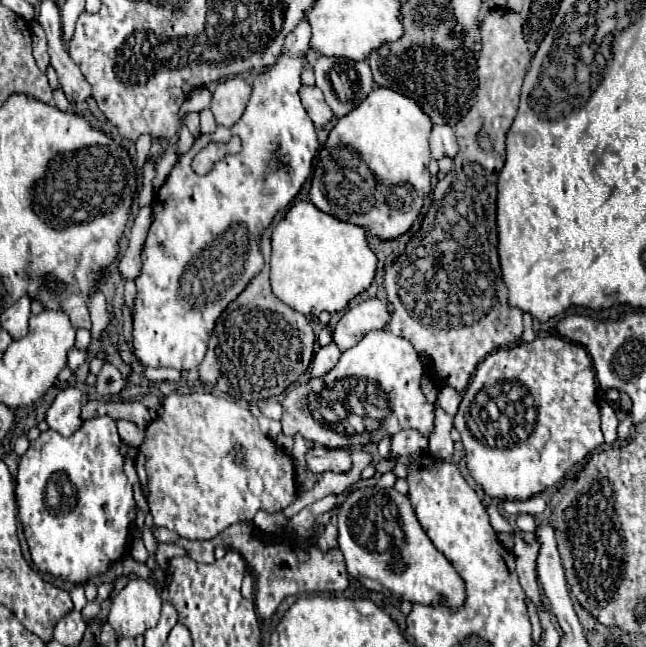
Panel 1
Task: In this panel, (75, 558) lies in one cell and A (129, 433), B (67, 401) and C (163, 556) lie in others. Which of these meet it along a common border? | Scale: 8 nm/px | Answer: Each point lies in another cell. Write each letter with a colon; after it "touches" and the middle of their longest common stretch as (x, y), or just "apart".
A: touches (118, 432)
B: touches (65, 435)
C: apart

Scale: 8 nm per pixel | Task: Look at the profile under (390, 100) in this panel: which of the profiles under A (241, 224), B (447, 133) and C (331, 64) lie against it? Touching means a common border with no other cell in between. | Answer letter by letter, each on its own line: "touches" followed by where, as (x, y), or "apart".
A: touches (316, 156)
B: touches (429, 142)
C: touches (358, 104)

